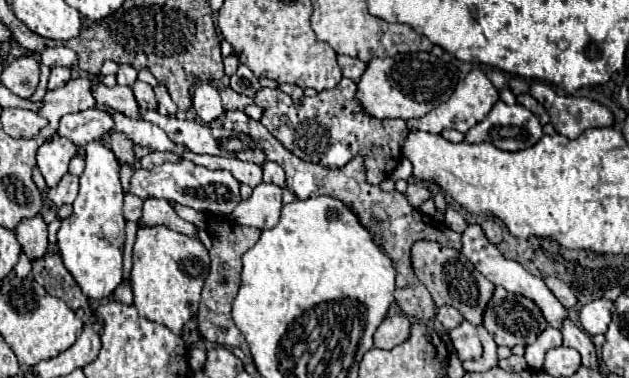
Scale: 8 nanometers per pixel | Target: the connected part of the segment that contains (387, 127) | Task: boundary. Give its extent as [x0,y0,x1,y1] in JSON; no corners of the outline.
[221,78,409,184]

